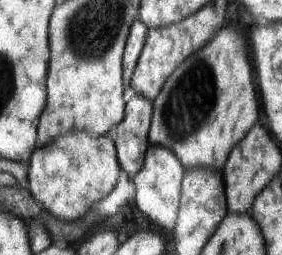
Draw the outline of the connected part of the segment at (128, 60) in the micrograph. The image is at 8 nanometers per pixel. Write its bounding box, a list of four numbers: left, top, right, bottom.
[122,18,148,100]

